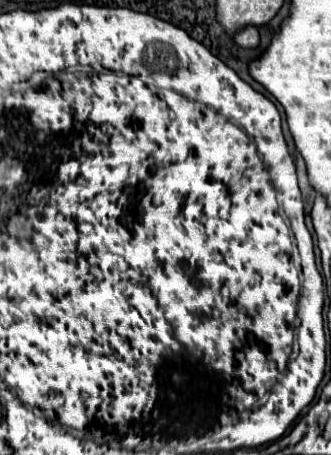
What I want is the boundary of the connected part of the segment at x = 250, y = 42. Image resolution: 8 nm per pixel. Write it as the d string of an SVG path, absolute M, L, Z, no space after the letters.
M247 27L234 37L235 43L245 49L255 49L259 47L259 31L255 27Z

